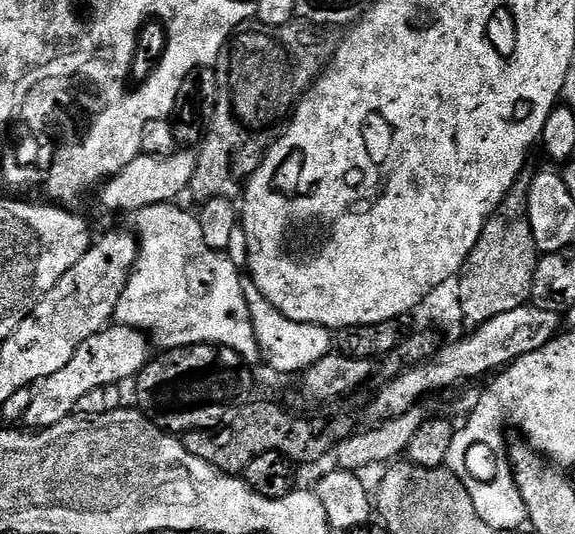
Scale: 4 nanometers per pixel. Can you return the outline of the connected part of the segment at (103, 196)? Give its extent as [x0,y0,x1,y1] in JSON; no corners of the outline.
[97,149,197,213]

